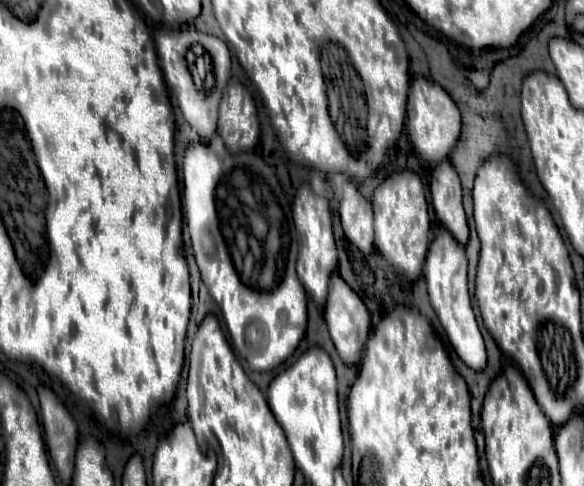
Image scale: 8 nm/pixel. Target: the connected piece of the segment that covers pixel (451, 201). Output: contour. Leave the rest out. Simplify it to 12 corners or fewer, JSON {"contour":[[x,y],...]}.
{"contour":[[446,161],[432,171],[434,213],[458,245],[468,243],[458,173]]}

